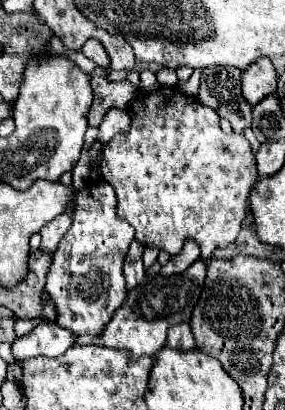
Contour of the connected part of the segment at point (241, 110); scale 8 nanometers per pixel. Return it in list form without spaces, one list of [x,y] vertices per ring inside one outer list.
[[[206,67],[202,69],[198,101],[212,107],[220,117],[228,119],[234,131],[244,131],[252,121],[252,107],[242,97],[242,71],[234,67]]]

